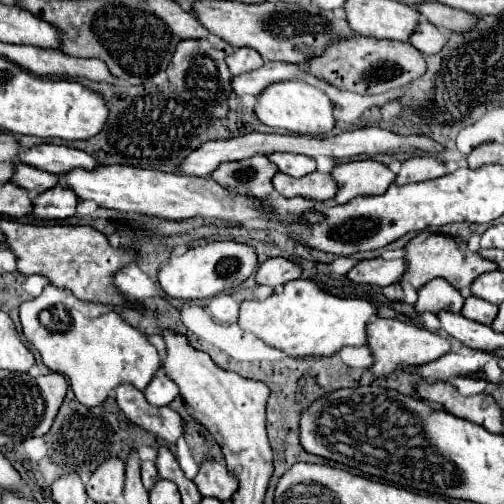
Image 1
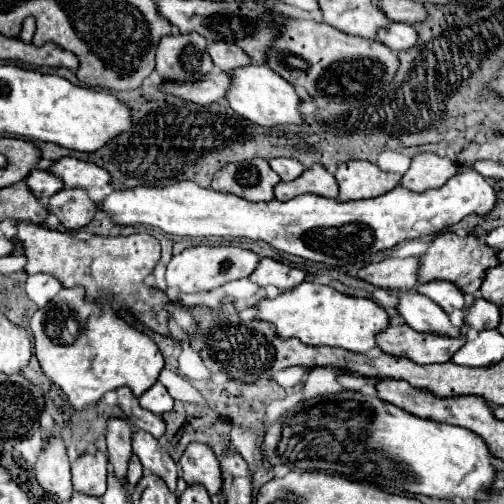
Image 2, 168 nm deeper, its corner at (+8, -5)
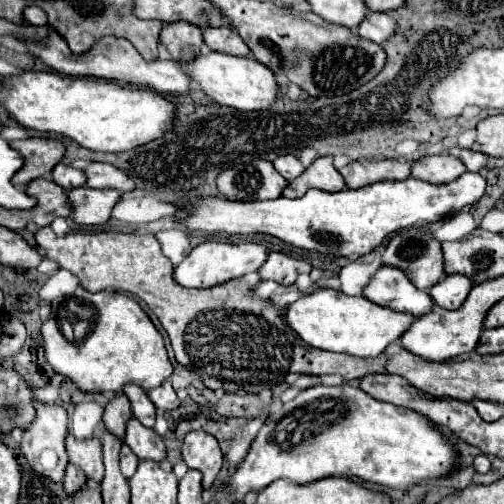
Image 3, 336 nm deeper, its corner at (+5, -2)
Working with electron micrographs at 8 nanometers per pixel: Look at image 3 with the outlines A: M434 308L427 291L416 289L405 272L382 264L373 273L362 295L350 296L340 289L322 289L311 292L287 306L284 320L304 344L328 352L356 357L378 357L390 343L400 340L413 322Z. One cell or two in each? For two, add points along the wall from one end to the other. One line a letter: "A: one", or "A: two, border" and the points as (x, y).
A: two, border (361, 295), (395, 311), (410, 313), (415, 318)

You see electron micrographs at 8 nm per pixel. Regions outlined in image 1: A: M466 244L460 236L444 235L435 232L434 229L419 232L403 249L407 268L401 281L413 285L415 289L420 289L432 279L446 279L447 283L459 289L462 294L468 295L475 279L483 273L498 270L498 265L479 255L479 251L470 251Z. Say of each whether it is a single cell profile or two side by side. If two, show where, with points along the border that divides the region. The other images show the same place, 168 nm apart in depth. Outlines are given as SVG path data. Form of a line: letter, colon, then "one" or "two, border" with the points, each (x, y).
A: one

